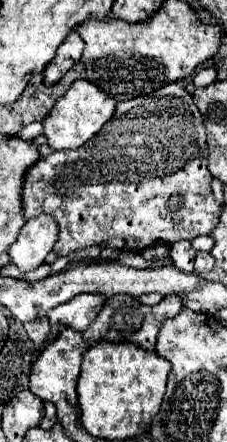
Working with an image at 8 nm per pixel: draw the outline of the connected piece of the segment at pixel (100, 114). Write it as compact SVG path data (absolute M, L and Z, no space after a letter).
M76 80L68 92L56 102L54 110L44 120L44 134L48 136L48 144L54 150L76 150L84 142L88 142L114 114L116 100L98 90L88 80Z

